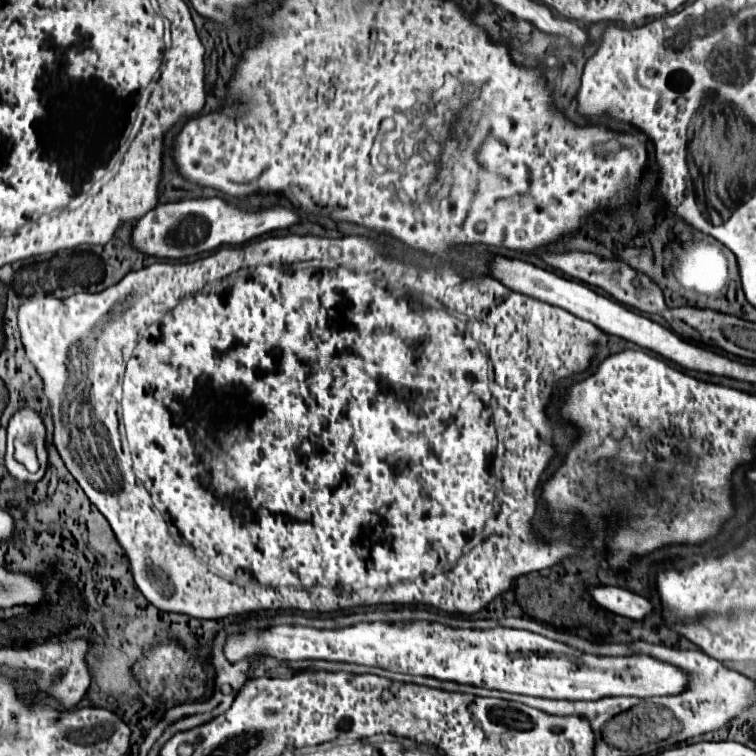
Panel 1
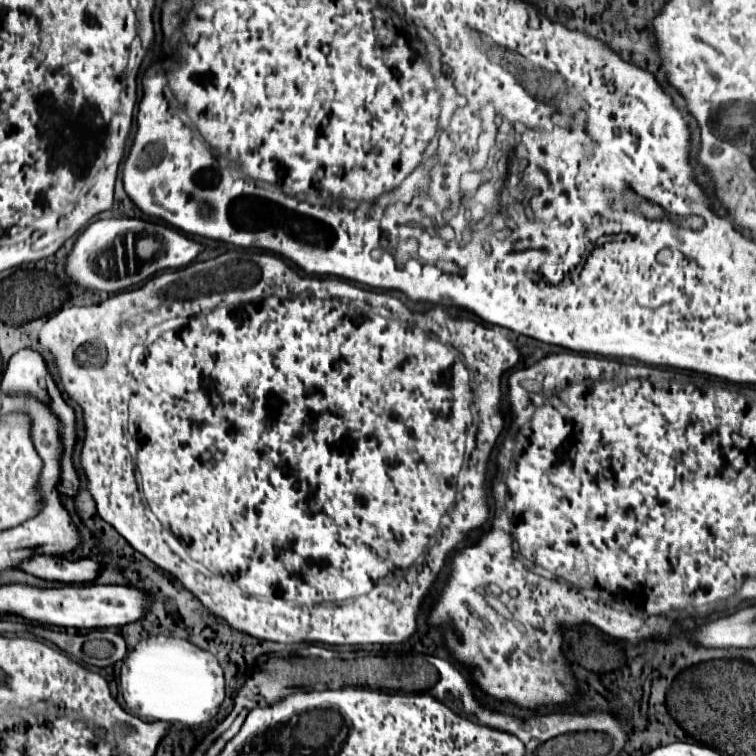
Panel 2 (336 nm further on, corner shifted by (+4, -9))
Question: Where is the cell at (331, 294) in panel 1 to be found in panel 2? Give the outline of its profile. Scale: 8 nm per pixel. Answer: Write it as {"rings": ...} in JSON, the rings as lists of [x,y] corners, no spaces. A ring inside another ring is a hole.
{"rings":[[[226,251],[224,255],[210,259],[210,261],[194,261],[188,267],[176,269],[176,271],[164,271],[154,275],[146,285],[124,291],[118,295],[112,295],[100,305],[92,307],[68,307],[52,315],[46,325],[40,331],[40,343],[46,345],[52,355],[56,357],[60,379],[66,389],[66,393],[80,403],[84,411],[84,423],[86,423],[86,439],[82,447],[82,467],[88,477],[88,491],[92,493],[100,517],[110,523],[138,553],[148,557],[152,563],[156,563],[160,569],[172,573],[190,593],[194,593],[206,611],[210,615],[222,617],[228,621],[228,625],[236,631],[248,633],[256,639],[268,639],[278,643],[324,643],[324,645],[370,645],[370,643],[402,643],[410,635],[416,633],[416,615],[420,609],[422,599],[430,591],[430,587],[436,581],[436,575],[444,567],[449,556],[454,552],[458,543],[463,543],[471,533],[478,533],[490,521],[487,500],[488,485],[485,481],[488,455],[504,427],[502,417],[498,415],[500,405],[500,377],[504,371],[512,369],[518,359],[518,347],[502,333],[500,327],[494,325],[480,325],[469,317],[451,317],[441,306],[433,306],[425,311],[418,312],[408,308],[401,299],[396,299],[387,291],[366,291],[358,289],[356,285],[350,285],[348,281],[340,279],[310,279],[294,273],[282,259],[268,255],[268,253],[242,253],[242,251]]]}

